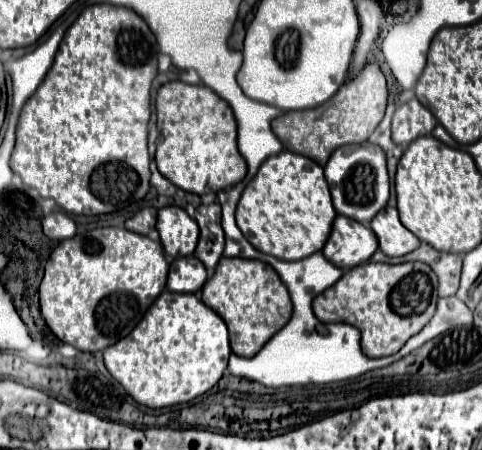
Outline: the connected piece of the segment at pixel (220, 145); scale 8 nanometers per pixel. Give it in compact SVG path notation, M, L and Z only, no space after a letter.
M171 81L161 85L157 93L157 127L161 133L155 153L157 169L179 189L195 195L205 195L211 191L221 191L225 187L237 185L245 177L247 165L241 153L237 151L237 121L233 117L229 103L217 97L217 93L209 87L187 85L183 81Z

